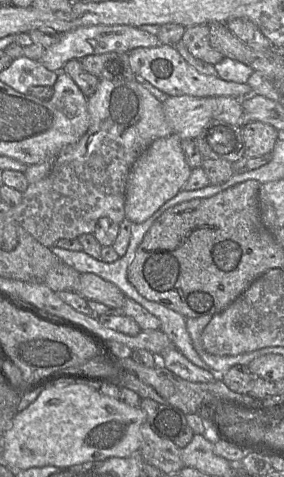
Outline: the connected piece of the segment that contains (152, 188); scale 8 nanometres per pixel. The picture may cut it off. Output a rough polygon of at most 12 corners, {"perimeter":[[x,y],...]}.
{"perimeter":[[174,133],[135,161],[125,216],[142,223],[173,198],[191,168]]}

